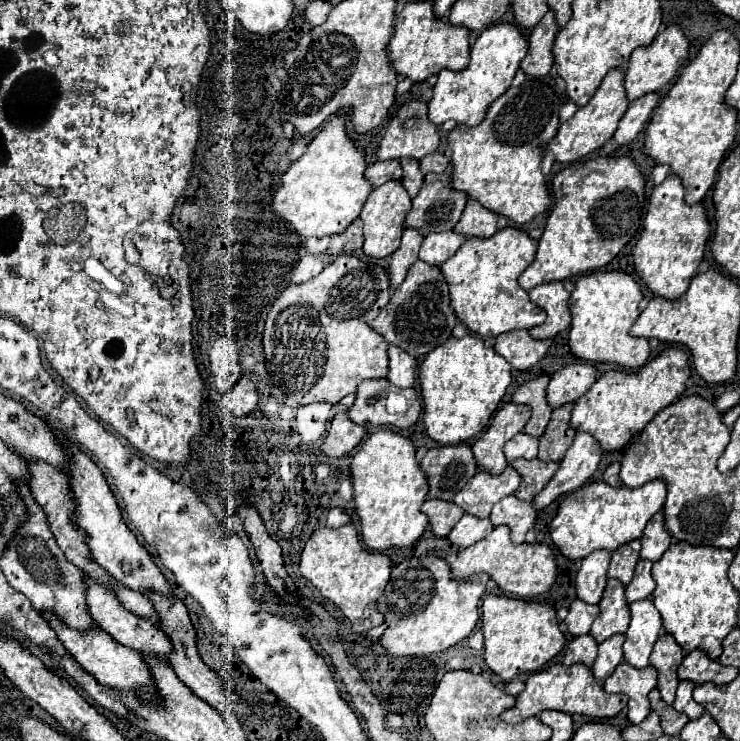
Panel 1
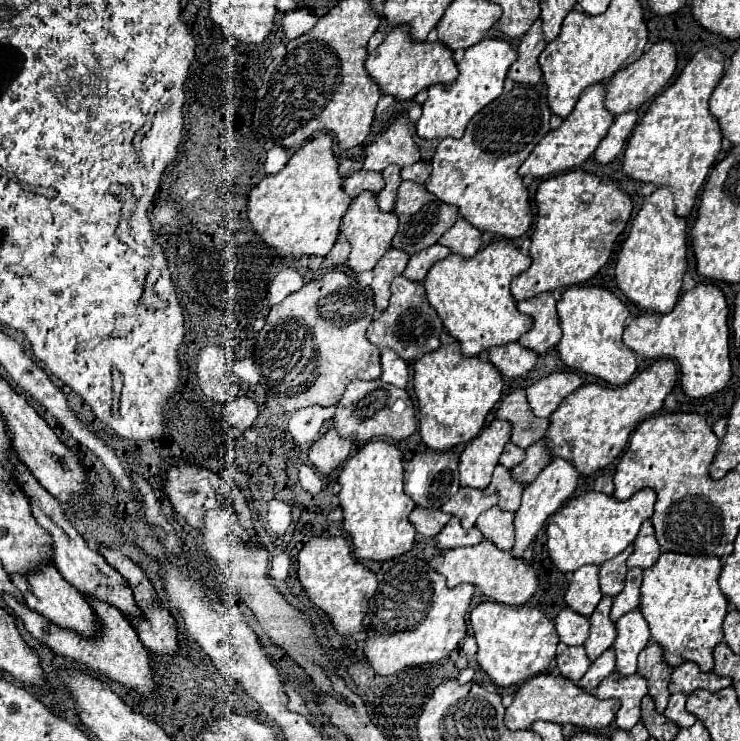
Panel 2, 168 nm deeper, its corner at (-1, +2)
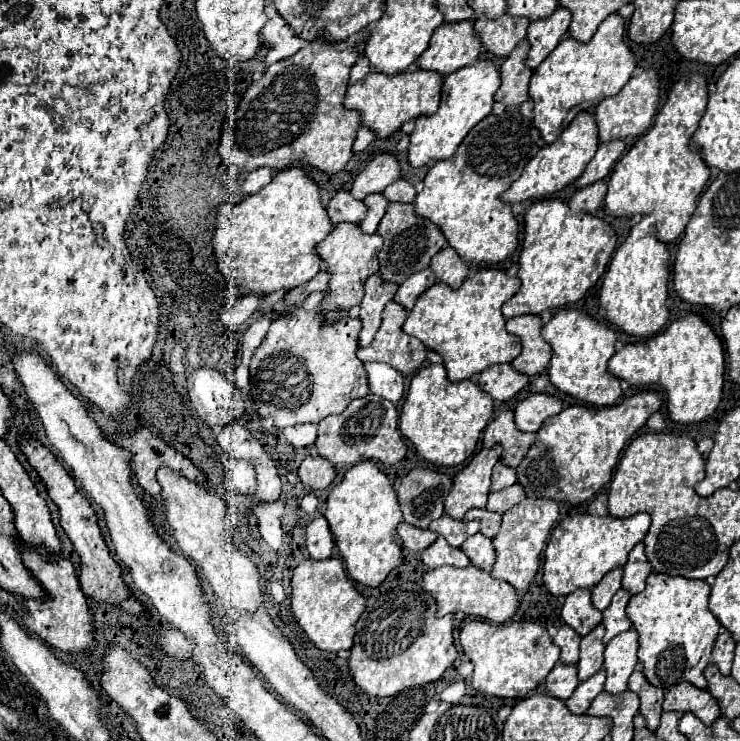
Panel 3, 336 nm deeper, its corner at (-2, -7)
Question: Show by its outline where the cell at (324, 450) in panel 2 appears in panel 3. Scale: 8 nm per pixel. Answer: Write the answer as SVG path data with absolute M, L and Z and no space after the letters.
M314 454L314 456L308 456L306 460L302 460L302 464L298 468L298 476L306 488L324 490L334 482L336 468L332 466L332 462L328 458Z

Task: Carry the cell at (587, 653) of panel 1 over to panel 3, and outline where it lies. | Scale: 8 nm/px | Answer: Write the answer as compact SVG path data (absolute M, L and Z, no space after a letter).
M556 664L546 676L546 688L552 696L566 700L578 686L578 666L576 664Z

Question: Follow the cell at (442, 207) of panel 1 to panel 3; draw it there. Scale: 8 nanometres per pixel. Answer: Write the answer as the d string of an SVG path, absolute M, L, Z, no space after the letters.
M390 202L388 210L376 230L384 238L384 246L378 254L380 260L380 274L386 282L402 284L412 274L424 270L430 266L430 260L436 252L446 248L446 238L440 228L436 228L434 222L430 222L424 216L418 216L414 212L414 204L402 204L402 202Z

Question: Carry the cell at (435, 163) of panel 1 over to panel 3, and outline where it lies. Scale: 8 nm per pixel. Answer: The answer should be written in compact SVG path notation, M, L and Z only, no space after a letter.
M398 180L394 182L392 186L388 186L384 190L384 196L390 200L390 202L414 202L416 198L416 188L408 182L408 180Z

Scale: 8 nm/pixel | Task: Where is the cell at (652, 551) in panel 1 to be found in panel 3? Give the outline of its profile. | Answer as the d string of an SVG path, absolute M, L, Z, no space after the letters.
M636 544L628 556L628 562L624 564L624 576L622 576L622 588L630 590L632 594L642 592L646 588L646 578L652 572L652 564L646 558L644 544Z

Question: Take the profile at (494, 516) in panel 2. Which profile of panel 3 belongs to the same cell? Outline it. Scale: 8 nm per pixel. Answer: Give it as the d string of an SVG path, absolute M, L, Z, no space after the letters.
M476 532L460 548L468 554L468 558L472 560L474 566L478 566L482 570L492 570L492 566L496 562L496 548L494 548L492 538L484 536L482 532Z

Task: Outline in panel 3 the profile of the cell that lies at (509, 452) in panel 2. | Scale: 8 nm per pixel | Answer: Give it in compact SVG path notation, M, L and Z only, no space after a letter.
M496 462L494 474L492 474L492 486L490 486L490 492L508 488L508 486L512 486L514 482L516 482L516 470L514 470L512 466L506 466L504 462Z

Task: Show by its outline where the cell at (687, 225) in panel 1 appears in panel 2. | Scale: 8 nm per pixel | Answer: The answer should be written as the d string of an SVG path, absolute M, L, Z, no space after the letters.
M659 187L659 189L655 189L653 195L649 195L645 199L641 211L633 219L633 225L631 225L631 231L629 231L625 243L621 245L617 265L615 265L617 287L625 293L625 297L631 303L635 303L643 311L669 313L679 299L685 269L687 269L687 227L685 227L685 219L675 215L671 191L667 187Z

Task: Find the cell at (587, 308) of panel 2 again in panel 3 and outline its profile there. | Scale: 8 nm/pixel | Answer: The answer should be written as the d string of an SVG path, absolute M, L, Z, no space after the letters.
M562 308L548 324L544 324L542 336L552 344L554 354L548 374L550 382L560 392L566 392L580 402L594 406L610 406L620 398L620 378L608 372L608 360L616 350L616 332L612 330L612 326L598 322L580 310Z

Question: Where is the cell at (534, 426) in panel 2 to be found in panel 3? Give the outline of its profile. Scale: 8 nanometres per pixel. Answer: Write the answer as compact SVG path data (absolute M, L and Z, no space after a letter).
M506 410L500 412L484 430L484 446L490 448L494 442L502 444L504 452L500 460L508 466L518 466L520 460L526 456L526 452L532 448L532 442L536 442L536 432L522 432L516 428L514 412Z

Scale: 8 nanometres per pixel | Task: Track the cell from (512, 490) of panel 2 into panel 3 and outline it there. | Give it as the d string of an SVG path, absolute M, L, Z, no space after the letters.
M472 508L464 516L464 520L474 520L474 518L482 520L482 528L480 528L482 534L488 534L490 538L494 538L494 534L500 532L500 524L502 524L500 512L490 512L488 508Z

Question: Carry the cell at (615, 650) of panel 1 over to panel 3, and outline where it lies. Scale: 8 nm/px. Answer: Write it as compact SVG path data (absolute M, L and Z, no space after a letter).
M602 668L600 672L596 672L594 676L590 676L588 680L578 684L574 694L566 700L568 708L574 714L584 714L588 710L588 706L592 704L592 700L604 690L604 682L606 682L606 674L604 674L604 668Z

